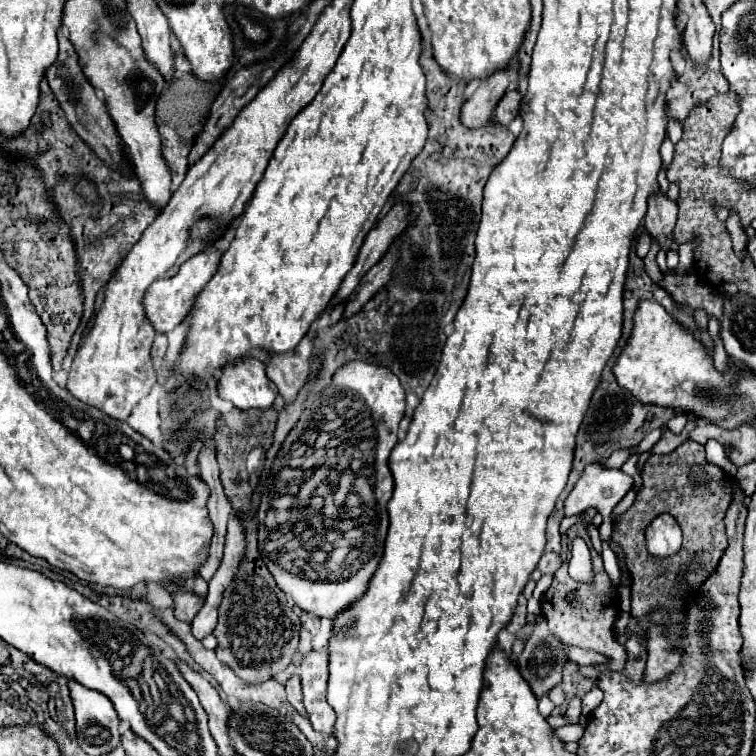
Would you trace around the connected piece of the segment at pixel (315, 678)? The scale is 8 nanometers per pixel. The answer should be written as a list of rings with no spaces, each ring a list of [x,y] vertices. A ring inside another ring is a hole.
[[[311,650],[303,656],[299,666],[301,686],[303,686],[303,702],[305,710],[309,714],[309,720],[313,724],[313,730],[319,734],[333,736],[333,724],[335,724],[335,712],[325,700],[327,694],[327,678],[329,678],[329,652],[323,650]]]

